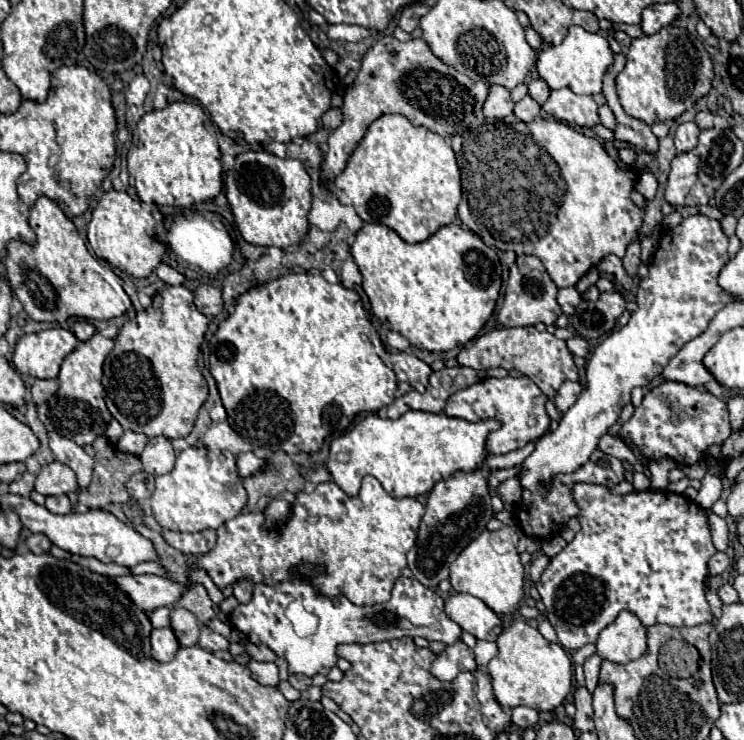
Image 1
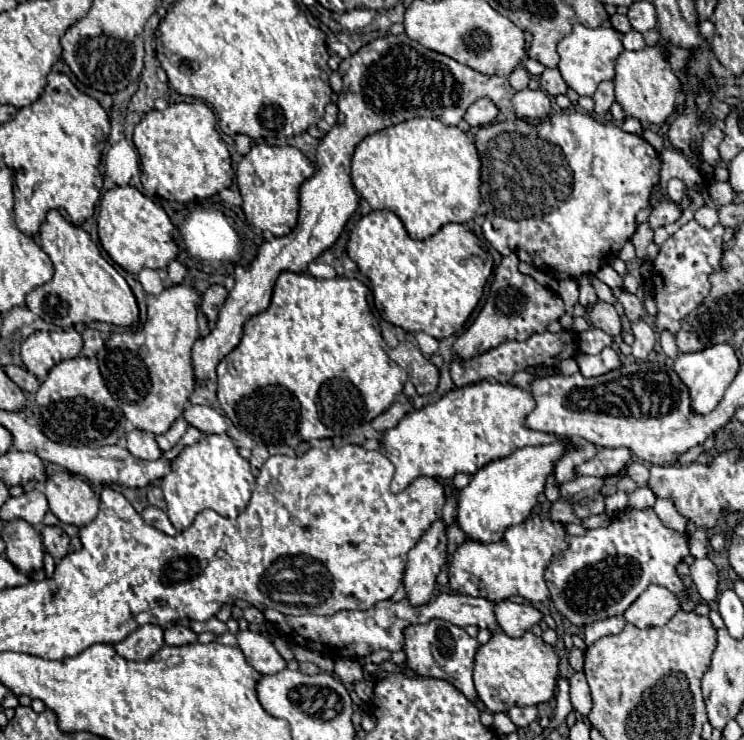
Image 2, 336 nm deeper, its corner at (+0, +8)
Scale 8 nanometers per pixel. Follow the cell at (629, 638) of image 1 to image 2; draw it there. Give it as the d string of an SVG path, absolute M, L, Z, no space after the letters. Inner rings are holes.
M650 585L624 613L626 621L646 629L646 627L662 627L666 625L672 615L680 609L680 599L660 587L660 585Z

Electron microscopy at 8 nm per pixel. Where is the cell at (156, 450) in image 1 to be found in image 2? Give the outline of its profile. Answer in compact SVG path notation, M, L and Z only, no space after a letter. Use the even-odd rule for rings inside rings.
M132 429L130 433L126 433L126 449L134 457L146 459L146 461L154 461L160 457L160 447L154 435L148 431L140 431L140 429Z

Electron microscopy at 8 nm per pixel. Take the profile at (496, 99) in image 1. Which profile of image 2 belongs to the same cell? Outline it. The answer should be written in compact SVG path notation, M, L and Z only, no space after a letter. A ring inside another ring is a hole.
M478 99L468 107L468 111L464 115L464 121L470 127L484 127L484 125L494 123L496 115L498 115L498 109L490 99Z

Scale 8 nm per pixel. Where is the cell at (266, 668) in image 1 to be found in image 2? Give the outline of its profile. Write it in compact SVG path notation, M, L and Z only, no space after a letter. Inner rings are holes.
M240 631L238 635L238 647L242 649L246 661L262 675L278 673L286 667L286 661L276 651L276 647L270 643L270 639L262 637L254 631Z

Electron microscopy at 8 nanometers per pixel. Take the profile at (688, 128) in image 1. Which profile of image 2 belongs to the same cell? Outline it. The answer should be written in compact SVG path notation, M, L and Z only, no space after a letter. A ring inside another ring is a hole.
M712 125L708 133L704 133L704 139L702 139L702 147L700 147L700 153L702 153L702 159L706 163L710 163L712 167L716 167L720 163L720 153L718 153L718 147L724 139L724 133L720 127Z

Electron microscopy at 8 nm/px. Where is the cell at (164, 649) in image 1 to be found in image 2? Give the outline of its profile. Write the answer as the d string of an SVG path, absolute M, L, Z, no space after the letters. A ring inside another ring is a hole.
M142 625L124 641L114 643L114 649L128 661L150 661L162 645L164 631L158 625Z

